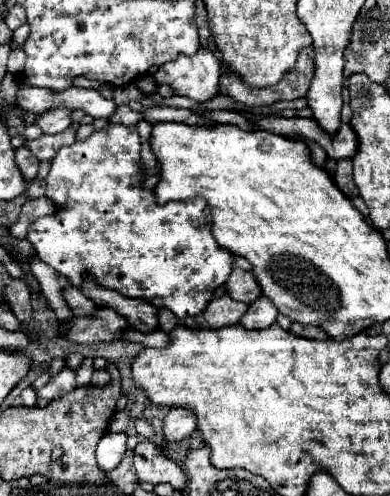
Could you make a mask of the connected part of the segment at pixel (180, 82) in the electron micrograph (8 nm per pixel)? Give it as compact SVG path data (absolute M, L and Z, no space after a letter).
M200 47L194 55L180 55L176 61L162 65L154 75L156 83L170 85L176 93L190 97L194 101L208 101L218 93L218 79L220 79L220 59L210 51Z

